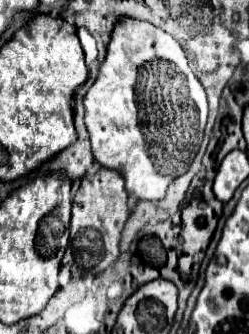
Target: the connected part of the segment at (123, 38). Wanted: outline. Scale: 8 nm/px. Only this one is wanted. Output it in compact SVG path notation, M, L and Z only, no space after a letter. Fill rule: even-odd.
M123 17L115 23L105 61L85 99L85 125L99 165L117 169L137 199L157 201L197 155L207 123L205 87L189 69L181 45L163 29Z

